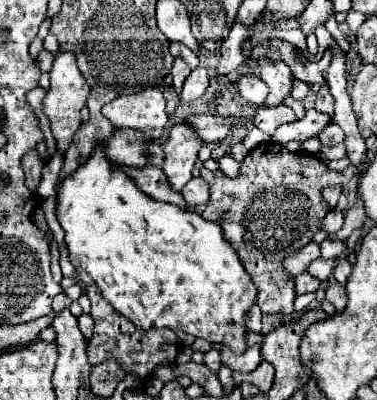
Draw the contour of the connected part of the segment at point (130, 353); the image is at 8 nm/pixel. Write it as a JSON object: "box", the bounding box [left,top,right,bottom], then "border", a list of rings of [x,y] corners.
{"box":[87,283,179,379],"border":[[[95,283],[87,285],[87,297],[91,299],[91,317],[95,321],[93,337],[87,343],[89,365],[97,365],[97,363],[101,363],[105,359],[119,359],[127,373],[135,375],[137,379],[145,379],[145,377],[149,377],[155,371],[155,367],[173,365],[175,363],[175,357],[177,357],[177,351],[179,351],[179,343],[177,343],[175,331],[171,331],[171,329],[149,329],[149,331],[143,331],[143,329],[135,327],[129,319],[119,315],[101,297],[101,291],[99,291],[99,287]]]}

